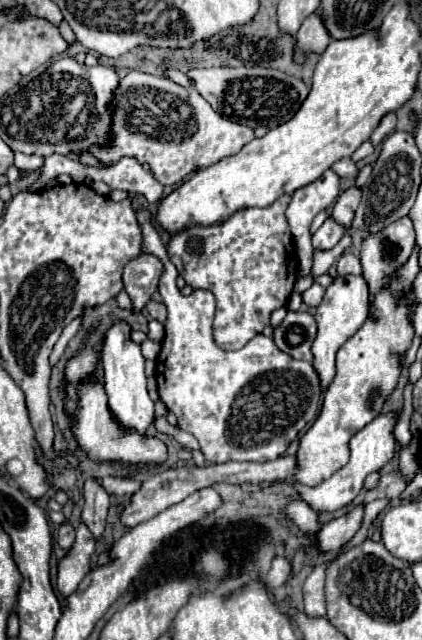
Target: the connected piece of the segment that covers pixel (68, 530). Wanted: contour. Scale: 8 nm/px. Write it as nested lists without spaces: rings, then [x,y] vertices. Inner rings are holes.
[[[64,523],[64,525],[60,525],[60,529],[58,529],[58,535],[56,535],[56,543],[64,549],[64,551],[68,551],[70,547],[72,547],[72,543],[74,543],[74,527],[72,525],[68,525],[68,523]]]

